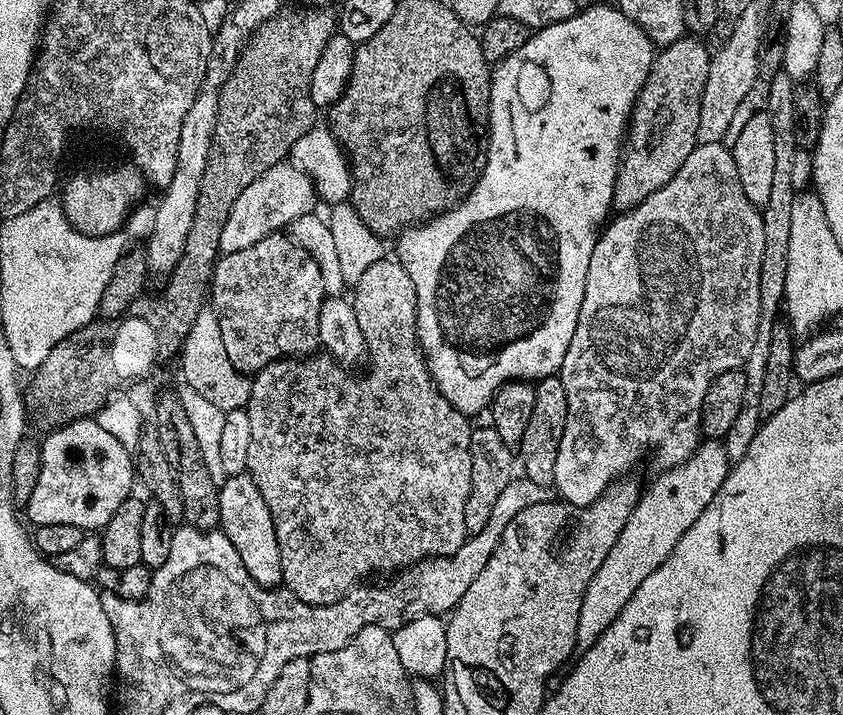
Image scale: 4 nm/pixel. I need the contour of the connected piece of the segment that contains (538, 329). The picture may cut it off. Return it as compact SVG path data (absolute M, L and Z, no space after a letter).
M608 4L581 7L576 15L566 18L566 22L533 31L523 46L495 65L490 86L488 153L484 173L459 204L453 204L447 212L399 233L395 241L395 255L406 274L410 274L410 282L414 282L416 333L420 349L428 361L436 389L459 412L473 414L483 408L485 411L498 389L511 380L535 382L559 373L566 358L566 350L570 350L570 338L574 338L574 326L578 326L578 310L582 310L582 294L586 294L586 270L590 270L590 254L594 254L596 239L600 236L602 225L609 219L608 212L613 211L612 195L620 169L628 122L632 118L632 107L636 105L638 94L650 74L653 59L652 39L630 18L626 18L619 7L613 5L612 8Z

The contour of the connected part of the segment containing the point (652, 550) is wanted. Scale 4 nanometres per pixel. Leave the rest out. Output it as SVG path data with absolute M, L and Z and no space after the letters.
M704 438L701 439L696 453L690 459L677 464L675 468L661 471L661 476L653 482L649 489L646 488L643 491L630 518L626 518L626 526L622 526L622 534L618 534L618 542L614 542L614 546L610 546L610 554L606 554L606 562L602 562L602 566L598 566L594 578L590 578L590 586L586 586L586 594L582 598L582 610L578 614L576 630L576 642L581 649L586 650L589 645L596 643L597 638L604 634L610 622L619 619L622 606L626 606L626 602L630 600L634 590L638 590L638 586L642 586L642 582L646 582L646 578L650 578L650 574L654 574L654 570L658 570L658 566L662 566L662 562L666 562L670 550L674 550L674 546L678 546L678 538L682 538L682 534L686 534L686 530L690 530L690 526L694 526L694 522L698 522L698 514L702 514L702 510L706 510L706 506L710 506L714 494L718 494L722 482L728 476L729 467L730 461L723 443L716 438Z

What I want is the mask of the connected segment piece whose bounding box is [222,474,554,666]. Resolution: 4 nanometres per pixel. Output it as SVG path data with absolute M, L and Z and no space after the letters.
M523 474L517 475L510 482L506 482L506 490L502 490L498 502L494 502L494 510L486 526L471 533L463 546L452 556L432 556L408 568L399 569L389 579L393 579L389 584L372 584L369 588L353 586L334 604L307 604L298 599L293 592L258 586L258 582L254 582L254 578L246 574L242 558L232 558L228 562L230 566L222 574L244 590L252 608L258 614L264 632L262 654L258 656L256 664L286 666L286 662L294 658L311 658L318 653L333 652L344 648L354 638L354 634L358 634L358 630L362 630L368 624L395 630L419 616L451 613L462 598L462 594L470 590L470 582L478 578L482 566L490 562L490 554L494 554L502 538L502 530L510 526L510 518L514 518L518 510L526 510L526 506L538 506L538 502L550 502L553 498L554 492L551 487L538 486L538 482L530 482L530 478Z

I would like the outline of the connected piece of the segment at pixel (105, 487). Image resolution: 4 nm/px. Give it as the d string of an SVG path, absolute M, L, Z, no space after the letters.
M94 418L72 420L53 427L40 444L38 482L30 494L26 511L33 525L66 522L85 530L103 530L114 518L114 510L133 495L134 456L114 434L98 426Z

